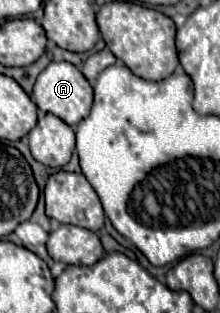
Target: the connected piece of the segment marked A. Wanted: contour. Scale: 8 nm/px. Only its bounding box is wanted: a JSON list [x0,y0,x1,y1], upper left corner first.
[32,62,92,126]

